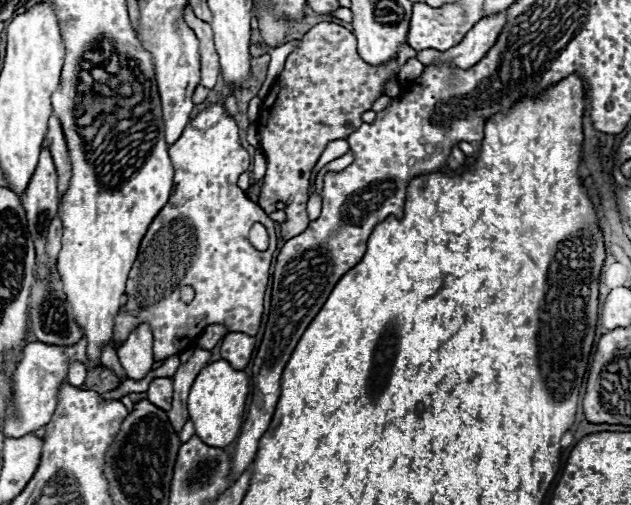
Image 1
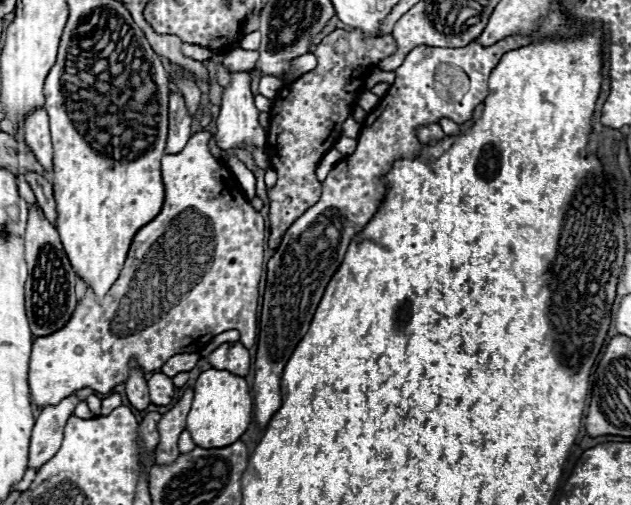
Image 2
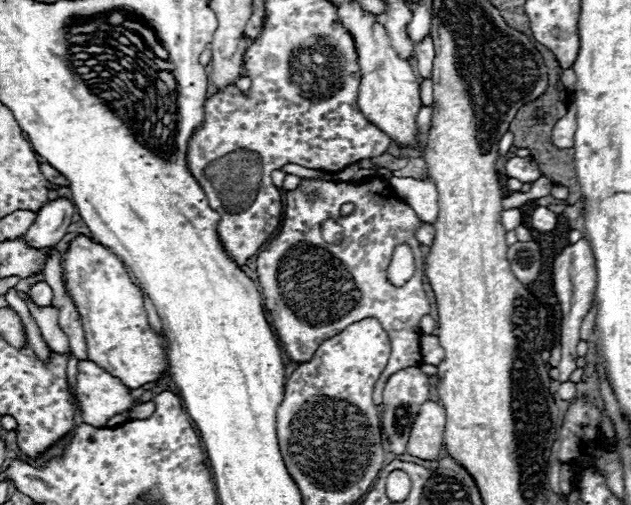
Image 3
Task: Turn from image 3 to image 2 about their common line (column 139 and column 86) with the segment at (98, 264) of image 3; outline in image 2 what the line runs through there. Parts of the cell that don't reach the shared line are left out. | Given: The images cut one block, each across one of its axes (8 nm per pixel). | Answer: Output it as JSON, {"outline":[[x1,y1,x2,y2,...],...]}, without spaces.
{"outline":[[198,132,188,140,182,152,166,154,162,158,164,206,160,214,152,222,142,226,132,238,120,276,110,286,104,300,96,302,92,288,86,288,86,294,76,304,74,316,68,320,68,324,50,336,40,336,34,340,28,384,36,406,44,408,58,404,82,388,92,388,100,394,110,394,118,384,126,382,126,378,130,376,132,360,136,360,136,366,142,372,156,372,174,354,200,352,216,334,222,334,226,330,240,332,240,342,250,348,250,357,252,364,254,363,257,351,254,340,257,339,258,331,256,304,259,322,266,285,266,267,262,273,264,219,267,227,265,249,268,249,269,237,269,218,262,218,262,215,268,217,269,214,267,187,264,182,265,170,254,168,253,171,256,194,263,201,261,214,258,214,244,198,230,170,208,152,210,138,210,132]]}

